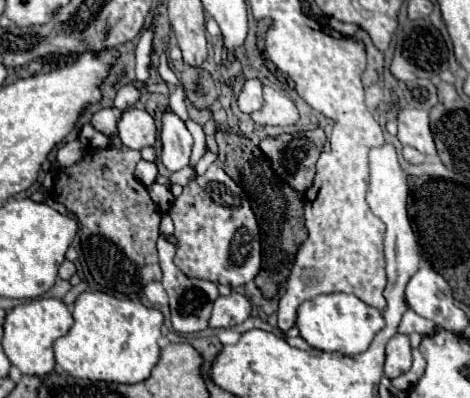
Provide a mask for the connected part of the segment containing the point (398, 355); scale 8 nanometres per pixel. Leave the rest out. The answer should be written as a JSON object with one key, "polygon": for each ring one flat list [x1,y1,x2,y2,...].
{"polygon":[[394,334,386,344,386,364,384,374,388,378,396,378,408,372,412,366,412,348,406,334]]}

